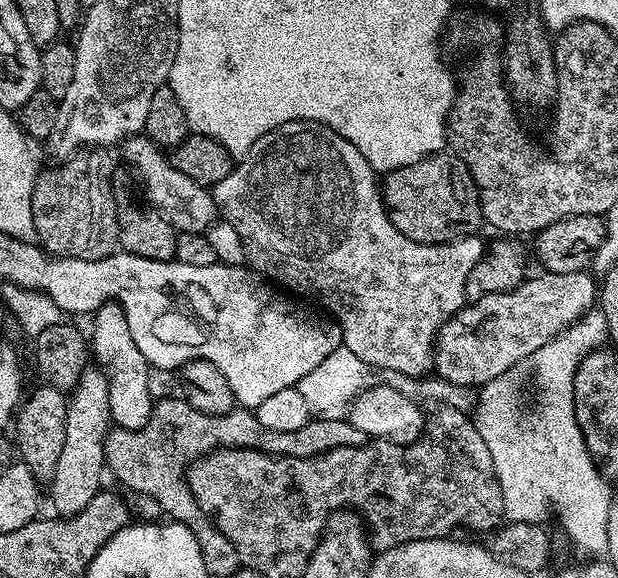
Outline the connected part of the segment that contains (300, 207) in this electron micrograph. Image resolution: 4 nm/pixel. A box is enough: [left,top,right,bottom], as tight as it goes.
[210,120,485,379]

